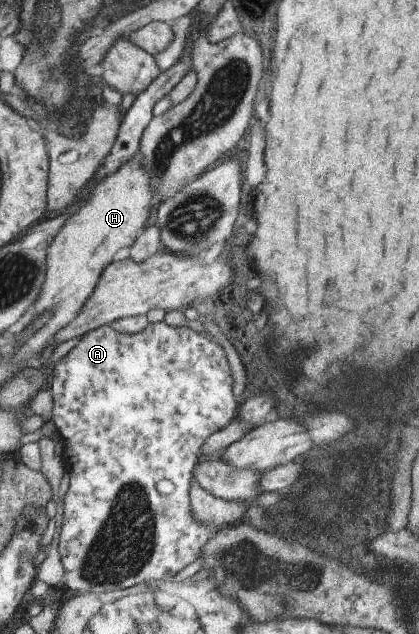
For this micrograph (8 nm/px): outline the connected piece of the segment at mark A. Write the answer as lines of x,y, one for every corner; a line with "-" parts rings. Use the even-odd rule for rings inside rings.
163,321
148,324
138,334
118,334
110,326
103,325
84,334
66,356
56,362
51,369
49,392
52,396
52,408
49,420
54,422
59,439
64,444
62,461
70,478
62,502
62,521
57,544
58,556
64,570
62,583
72,592
101,594
130,588
138,582
172,579
184,566
199,556
202,546
214,533
210,526
200,524
192,518
189,488
193,470
200,460
200,446
208,436
212,436
235,418
239,405
232,396
232,378
224,350
216,342
208,340
206,336
190,328
172,328
166,326

